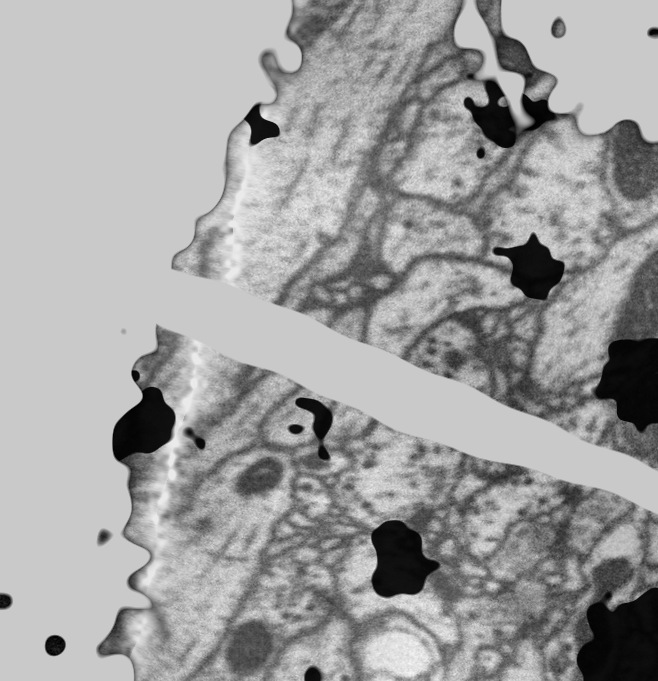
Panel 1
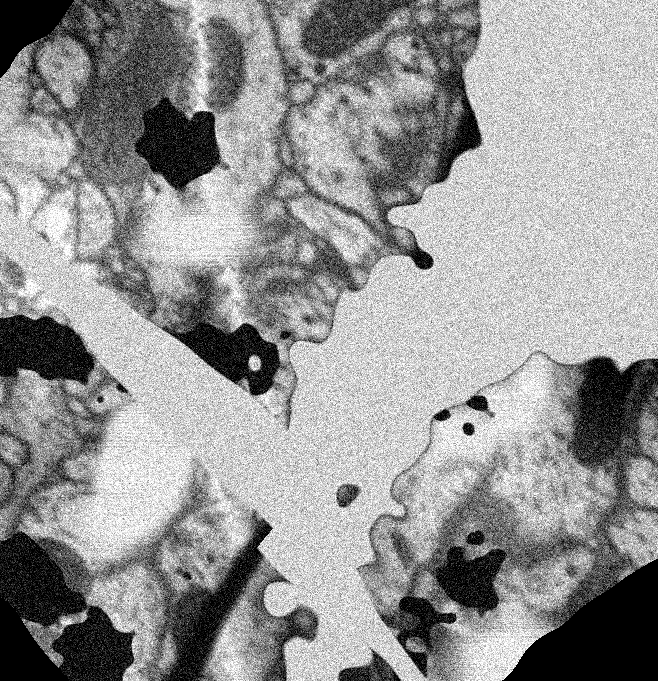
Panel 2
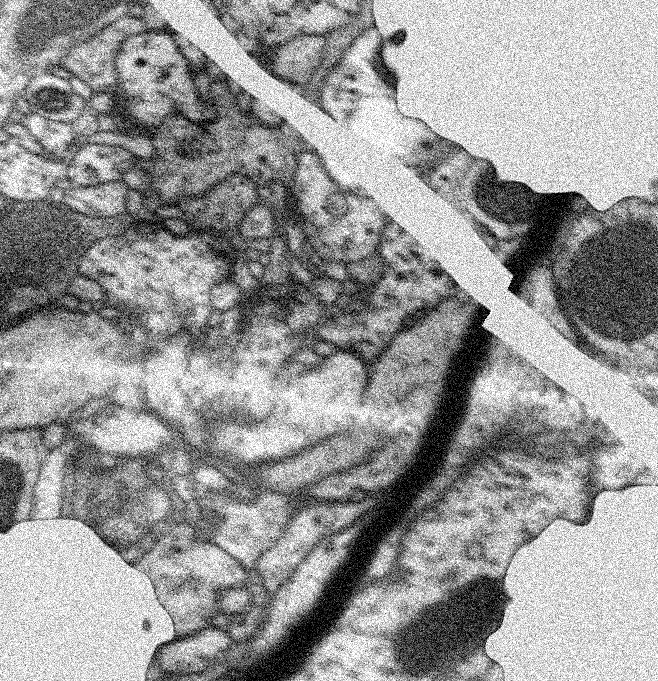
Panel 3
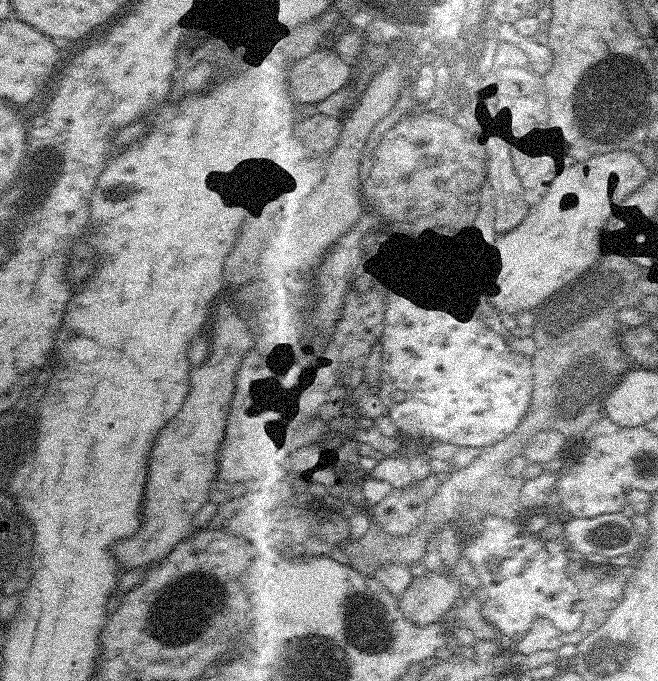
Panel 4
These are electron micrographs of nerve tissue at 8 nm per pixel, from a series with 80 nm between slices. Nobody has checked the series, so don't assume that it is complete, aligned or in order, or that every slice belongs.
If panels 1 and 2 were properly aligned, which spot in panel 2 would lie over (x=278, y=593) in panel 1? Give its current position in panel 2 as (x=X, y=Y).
(x=218, y=565)

